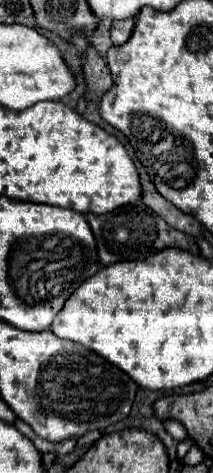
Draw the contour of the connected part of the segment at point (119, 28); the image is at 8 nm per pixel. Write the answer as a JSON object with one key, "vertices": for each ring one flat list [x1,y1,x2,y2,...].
{"vertices":[[126,18,126,20,116,20,112,22,112,28,110,28,110,38,116,46,124,44,128,40,128,36,132,34,132,28,134,28,134,18]]}

